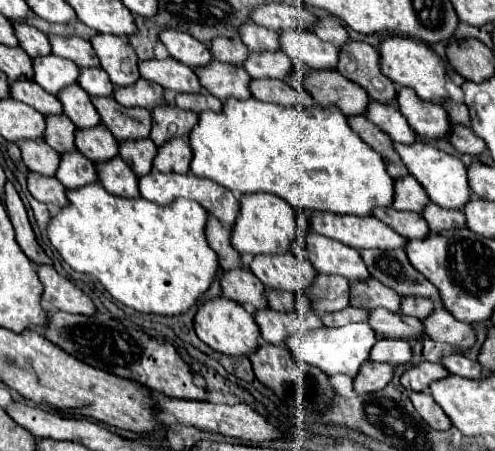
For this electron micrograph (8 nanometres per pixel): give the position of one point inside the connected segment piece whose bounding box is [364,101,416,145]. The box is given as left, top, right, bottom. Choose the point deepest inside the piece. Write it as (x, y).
(386, 115)

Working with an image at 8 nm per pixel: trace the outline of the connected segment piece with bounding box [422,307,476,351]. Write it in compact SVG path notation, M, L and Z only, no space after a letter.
M444 307L434 309L434 313L426 319L422 319L424 325L424 335L434 339L434 341L444 341L450 343L458 349L468 349L476 343L474 331L468 323L462 323L458 319L454 319Z

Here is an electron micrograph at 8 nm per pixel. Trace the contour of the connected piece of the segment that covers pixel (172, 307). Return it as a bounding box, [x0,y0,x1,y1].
[48,183,218,315]

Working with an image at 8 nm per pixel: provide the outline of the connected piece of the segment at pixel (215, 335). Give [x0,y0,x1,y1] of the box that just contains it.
[194,297,260,355]

